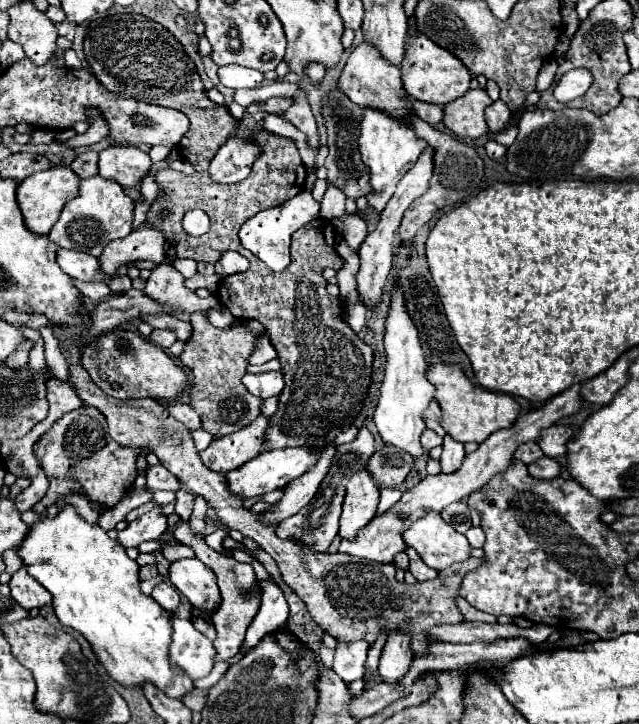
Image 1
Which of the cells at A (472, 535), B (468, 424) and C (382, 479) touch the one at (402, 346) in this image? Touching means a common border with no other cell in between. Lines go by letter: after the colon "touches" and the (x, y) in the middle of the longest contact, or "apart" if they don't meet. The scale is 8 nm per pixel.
A: apart
B: touches (430, 382)
C: touches (401, 449)

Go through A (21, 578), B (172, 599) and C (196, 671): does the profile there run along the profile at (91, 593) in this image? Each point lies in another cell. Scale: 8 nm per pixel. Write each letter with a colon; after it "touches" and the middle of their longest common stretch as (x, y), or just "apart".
A: touches (38, 582)
B: touches (160, 605)
C: touches (169, 657)

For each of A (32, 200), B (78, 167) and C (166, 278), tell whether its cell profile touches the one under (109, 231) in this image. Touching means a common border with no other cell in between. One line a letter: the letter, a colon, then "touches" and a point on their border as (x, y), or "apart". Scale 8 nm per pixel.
A: touches (64, 206)
B: touches (90, 176)
C: apart

